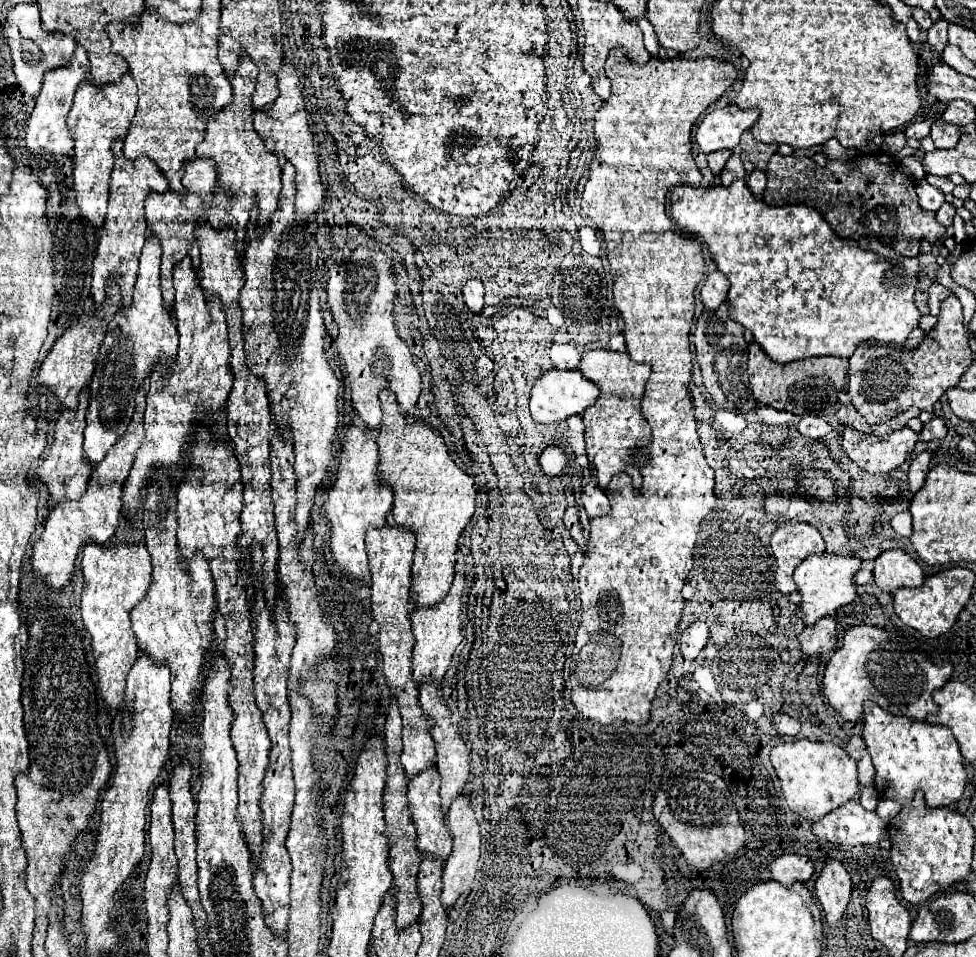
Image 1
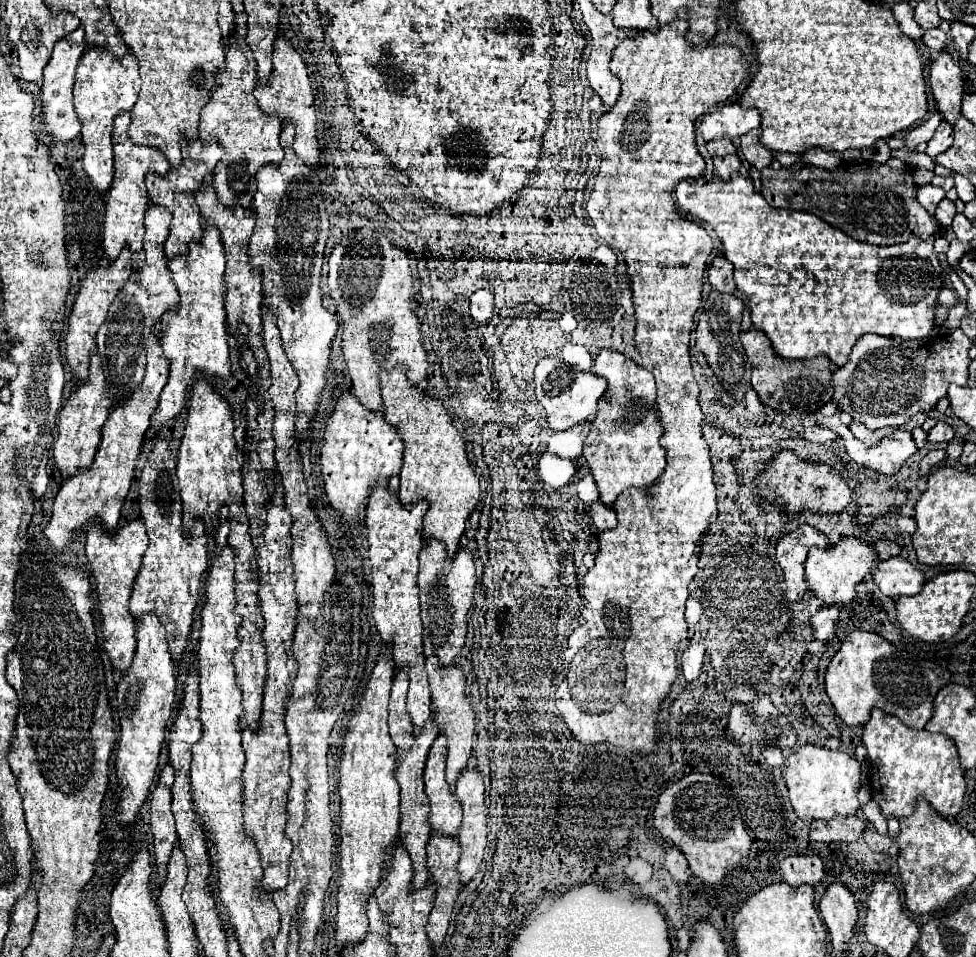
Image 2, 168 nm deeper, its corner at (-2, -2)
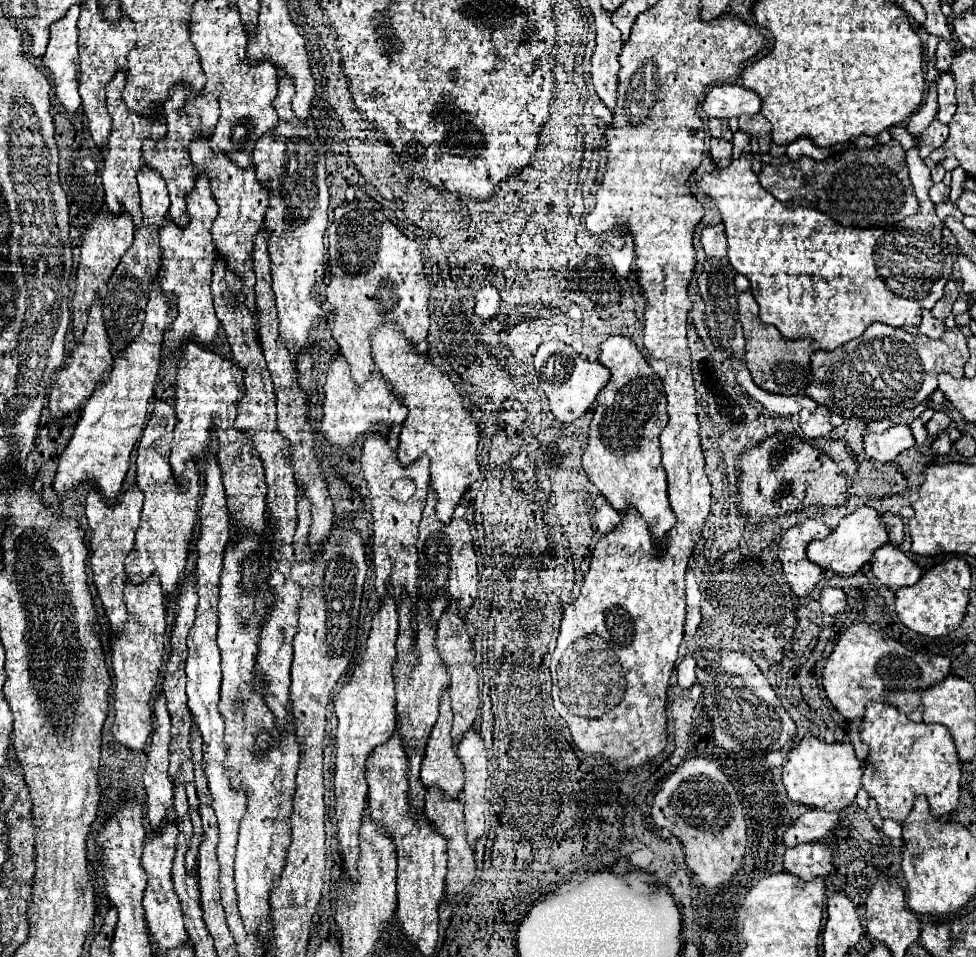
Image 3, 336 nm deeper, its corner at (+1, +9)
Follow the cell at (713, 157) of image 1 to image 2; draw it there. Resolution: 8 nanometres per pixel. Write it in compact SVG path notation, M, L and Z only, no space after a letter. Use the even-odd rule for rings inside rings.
M712 139L708 141L708 153L712 157L724 157L728 153L736 153L736 147L732 145L730 139Z

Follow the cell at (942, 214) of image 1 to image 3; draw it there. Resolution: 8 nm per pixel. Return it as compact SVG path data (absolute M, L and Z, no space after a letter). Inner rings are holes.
M939 182L939 184L933 184L933 188L929 190L929 196L931 196L933 204L947 202L947 200L949 200L949 186L945 186L943 182Z

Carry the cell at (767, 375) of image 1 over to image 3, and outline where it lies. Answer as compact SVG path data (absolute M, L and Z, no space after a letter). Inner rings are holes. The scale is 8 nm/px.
M751 292L739 294L739 318L743 324L743 336L747 342L747 370L753 376L753 382L773 394L805 394L807 384L811 382L811 356L815 352L815 342L811 338L801 340L785 340L777 328L767 326L757 316L759 308Z

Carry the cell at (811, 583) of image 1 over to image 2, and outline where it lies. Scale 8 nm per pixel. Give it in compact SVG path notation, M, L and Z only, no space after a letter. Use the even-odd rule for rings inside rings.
M844 537L828 549L810 549L806 559L806 581L814 595L824 601L824 605L850 603L856 597L856 585L876 567L878 561L880 557L876 555L874 545L866 543L864 539Z

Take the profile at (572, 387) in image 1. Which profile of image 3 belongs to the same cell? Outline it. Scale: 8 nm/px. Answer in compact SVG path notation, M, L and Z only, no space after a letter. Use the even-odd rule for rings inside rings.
M559 340L543 342L535 352L533 364L535 364L537 376L541 380L547 380L547 388L545 388L549 394L547 400L549 400L553 416L559 422L573 422L579 416L583 416L609 380L609 370L603 364L579 358L579 354L571 346Z

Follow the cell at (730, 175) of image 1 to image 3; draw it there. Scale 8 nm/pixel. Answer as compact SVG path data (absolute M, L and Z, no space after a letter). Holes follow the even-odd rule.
M711 138L709 142L709 152L711 152L711 158L715 162L721 162L721 160L731 160L731 152L733 152L733 144L723 140L723 138Z

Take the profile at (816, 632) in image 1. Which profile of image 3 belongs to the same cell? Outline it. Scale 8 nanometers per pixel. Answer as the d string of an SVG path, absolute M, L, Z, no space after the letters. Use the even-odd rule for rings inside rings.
M831 586L823 588L819 602L825 616L833 616L845 610L845 594L841 588L831 588Z

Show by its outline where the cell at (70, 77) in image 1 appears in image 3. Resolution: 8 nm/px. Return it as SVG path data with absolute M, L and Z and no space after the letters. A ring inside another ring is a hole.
M79 4L71 6L65 18L57 20L51 26L51 38L47 44L47 52L43 54L43 66L51 72L55 94L67 112L75 112L81 106L81 98L77 92L77 72L79 72L79 56L77 56L77 18Z

